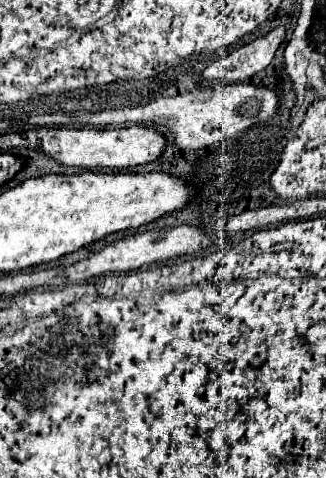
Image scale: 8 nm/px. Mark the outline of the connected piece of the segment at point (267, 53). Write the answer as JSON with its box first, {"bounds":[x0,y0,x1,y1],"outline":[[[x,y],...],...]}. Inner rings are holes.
{"bounds":[202,27,286,83],"outline":[[[276,27],[268,35],[254,39],[252,43],[232,51],[220,61],[214,61],[210,67],[204,69],[202,75],[206,79],[226,79],[230,83],[250,79],[252,75],[256,75],[258,71],[266,69],[272,63],[274,53],[284,41],[284,37],[286,37],[284,27]]]}

